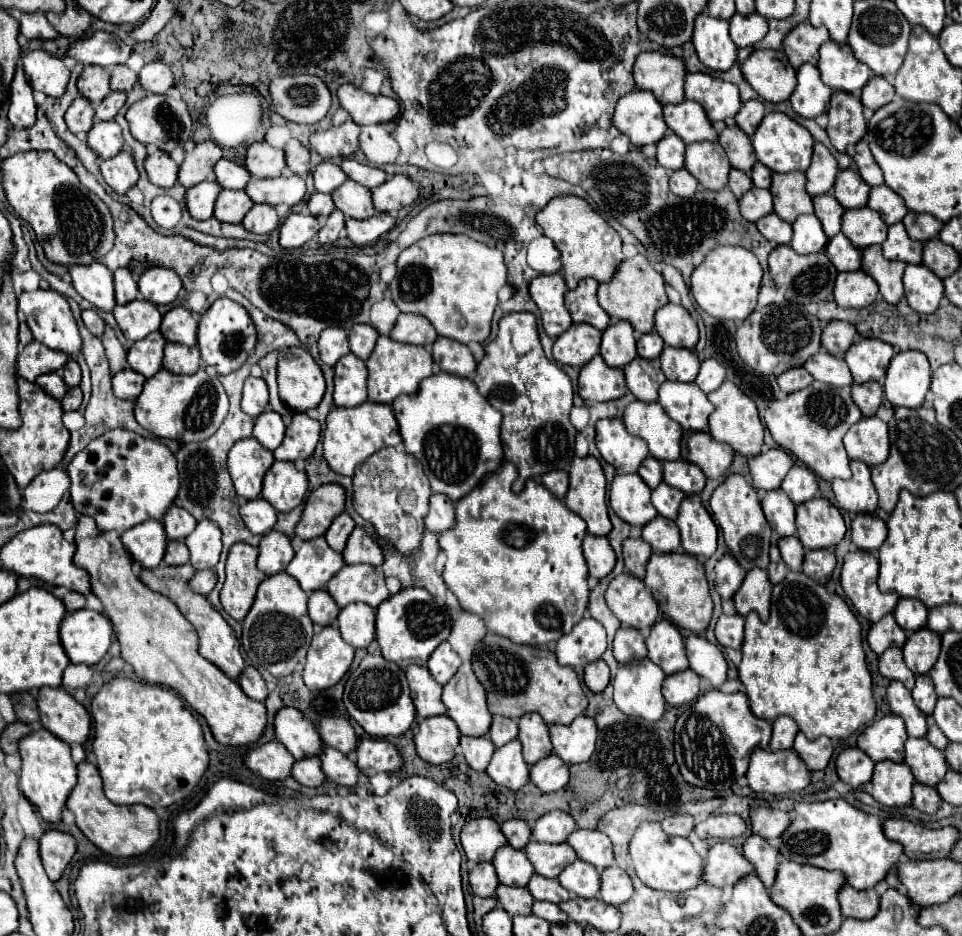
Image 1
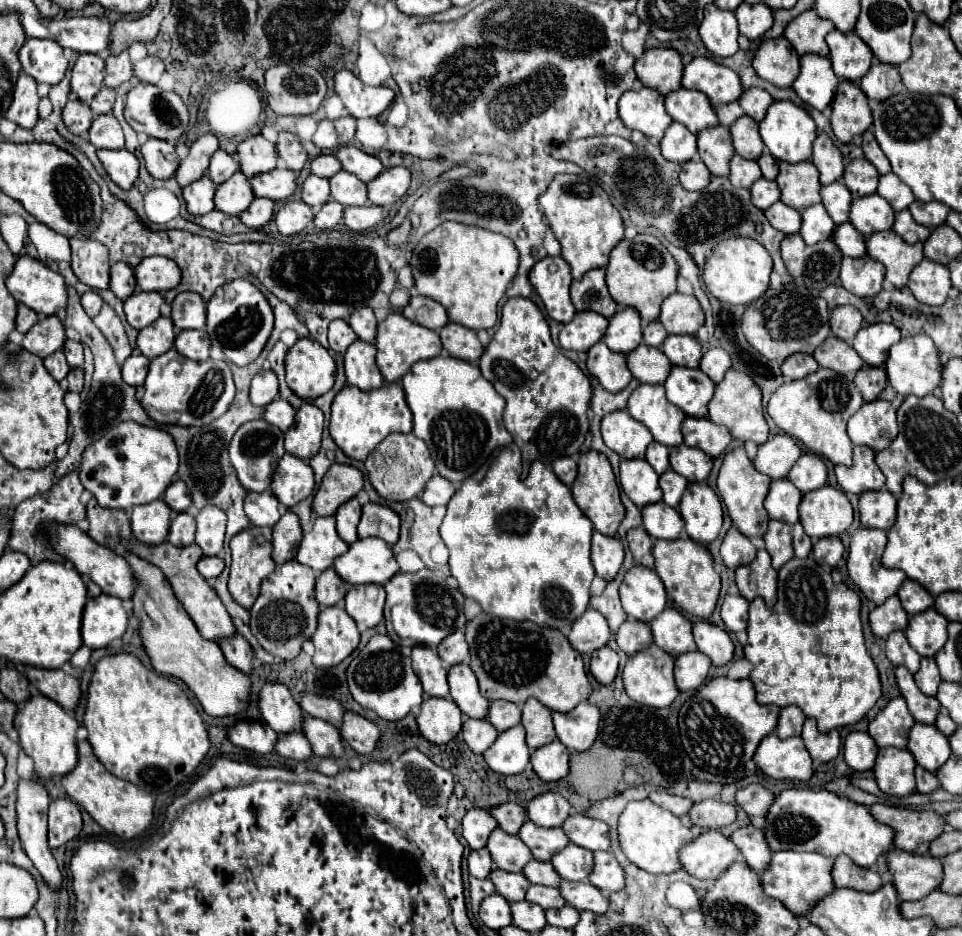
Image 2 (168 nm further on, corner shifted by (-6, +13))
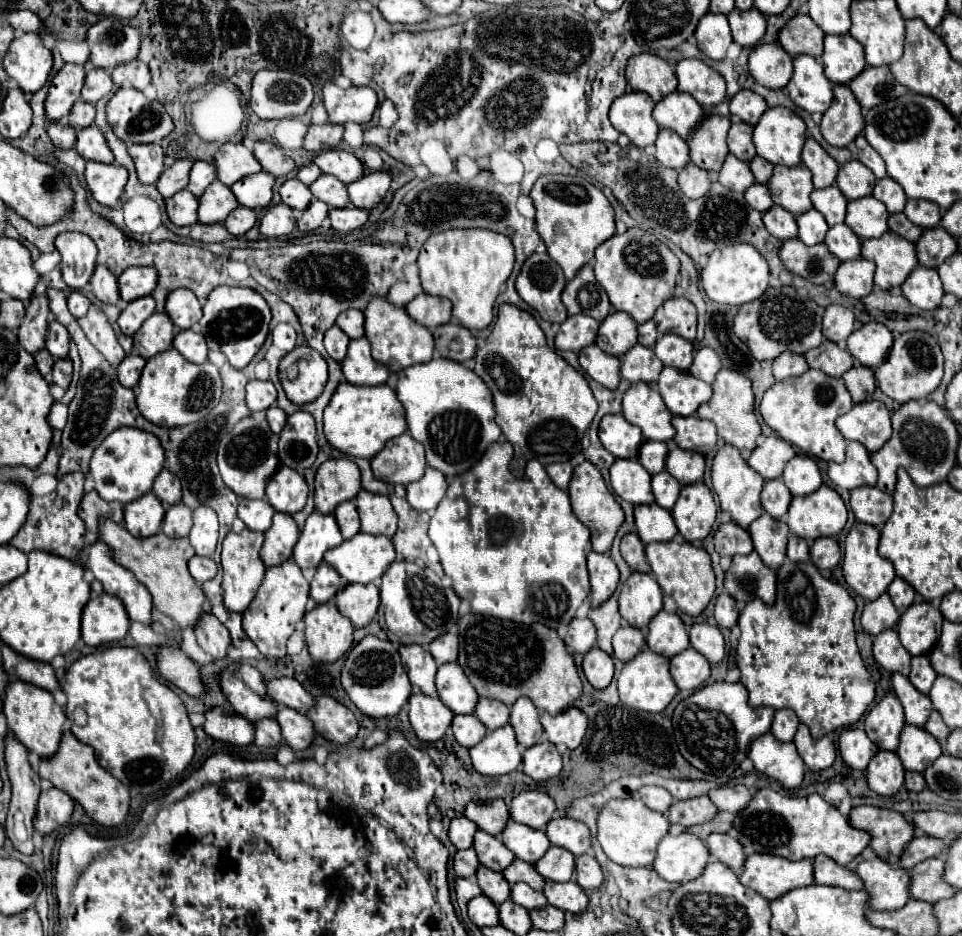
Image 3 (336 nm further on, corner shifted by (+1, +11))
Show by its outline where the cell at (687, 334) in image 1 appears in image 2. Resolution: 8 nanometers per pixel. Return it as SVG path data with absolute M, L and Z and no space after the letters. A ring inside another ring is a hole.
M672 293L668 295L668 299L664 299L658 319L664 323L670 335L696 335L696 331L704 325L704 311L694 295Z

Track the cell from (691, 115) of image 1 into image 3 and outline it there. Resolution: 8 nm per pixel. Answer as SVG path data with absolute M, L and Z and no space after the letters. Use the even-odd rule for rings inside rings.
M675 91L655 105L653 119L657 121L659 131L671 129L679 133L687 143L687 135L703 121L703 111L689 93Z

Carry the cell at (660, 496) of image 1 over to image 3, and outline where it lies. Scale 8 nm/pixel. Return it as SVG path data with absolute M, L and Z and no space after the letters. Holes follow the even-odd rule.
M661 471L657 475L653 475L653 493L655 493L655 503L661 505L663 509L673 509L679 491L681 491L681 483L673 481L673 477L669 477L669 473Z

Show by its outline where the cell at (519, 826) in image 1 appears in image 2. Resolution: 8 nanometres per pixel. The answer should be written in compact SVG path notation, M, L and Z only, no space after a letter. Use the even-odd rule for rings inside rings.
M502 803L498 807L492 807L490 813L496 817L496 821L500 823L500 829L504 829L510 835L518 835L520 827L524 825L524 821L528 819L526 809L518 803Z

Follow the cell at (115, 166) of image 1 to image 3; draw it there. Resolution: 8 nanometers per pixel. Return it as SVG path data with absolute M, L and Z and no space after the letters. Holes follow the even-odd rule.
M89 161L85 169L85 183L97 203L105 207L117 207L119 195L127 183L127 171L125 167Z

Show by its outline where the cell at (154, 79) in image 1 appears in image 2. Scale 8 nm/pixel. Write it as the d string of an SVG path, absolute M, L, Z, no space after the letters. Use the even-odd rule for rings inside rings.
M144 57L142 61L134 63L134 75L140 77L140 81L146 81L146 83L156 85L164 71L166 71L166 65L158 57Z

